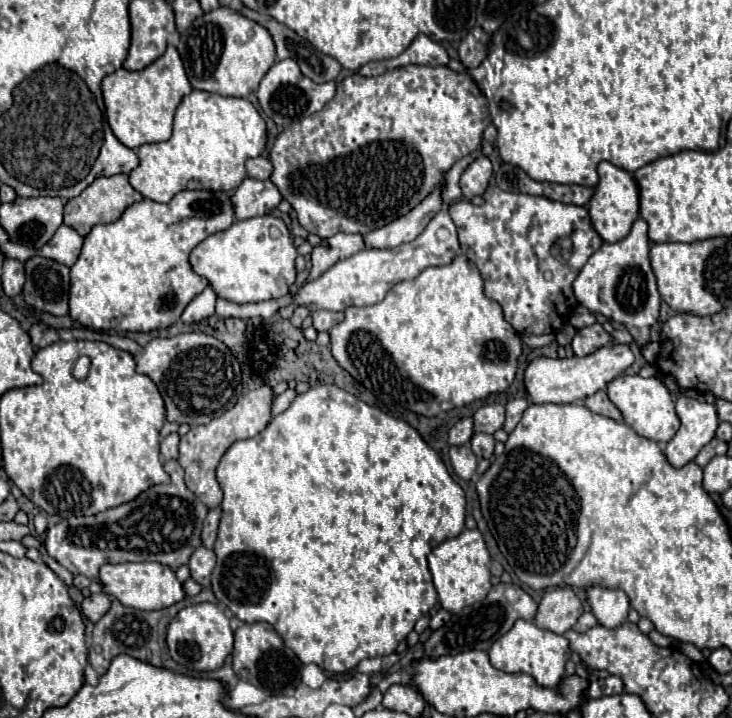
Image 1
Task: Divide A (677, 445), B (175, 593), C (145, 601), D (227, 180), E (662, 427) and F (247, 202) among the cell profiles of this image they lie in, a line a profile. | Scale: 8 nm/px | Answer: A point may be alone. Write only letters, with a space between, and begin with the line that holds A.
A
B C
D
E
F

